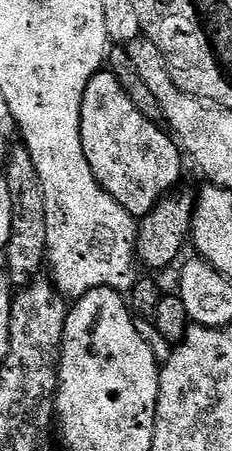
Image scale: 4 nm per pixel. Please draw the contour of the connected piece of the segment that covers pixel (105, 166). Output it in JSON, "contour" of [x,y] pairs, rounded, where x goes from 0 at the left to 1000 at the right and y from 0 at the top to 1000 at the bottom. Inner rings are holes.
{"contour":[[[448,151],[384,177],[366,195],[366,213],[349,222],[349,328],[366,337],[366,355],[384,355],[384,373],[401,373],[401,390],[435,408],[444,424],[504,452],[522,452],[573,479],[647,475],[651,463],[759,419],[789,386],[793,344],[763,322],[759,308],[698,277],[664,279],[608,246],[582,237],[573,220],[547,211],[539,193],[513,184],[496,164]]]}

